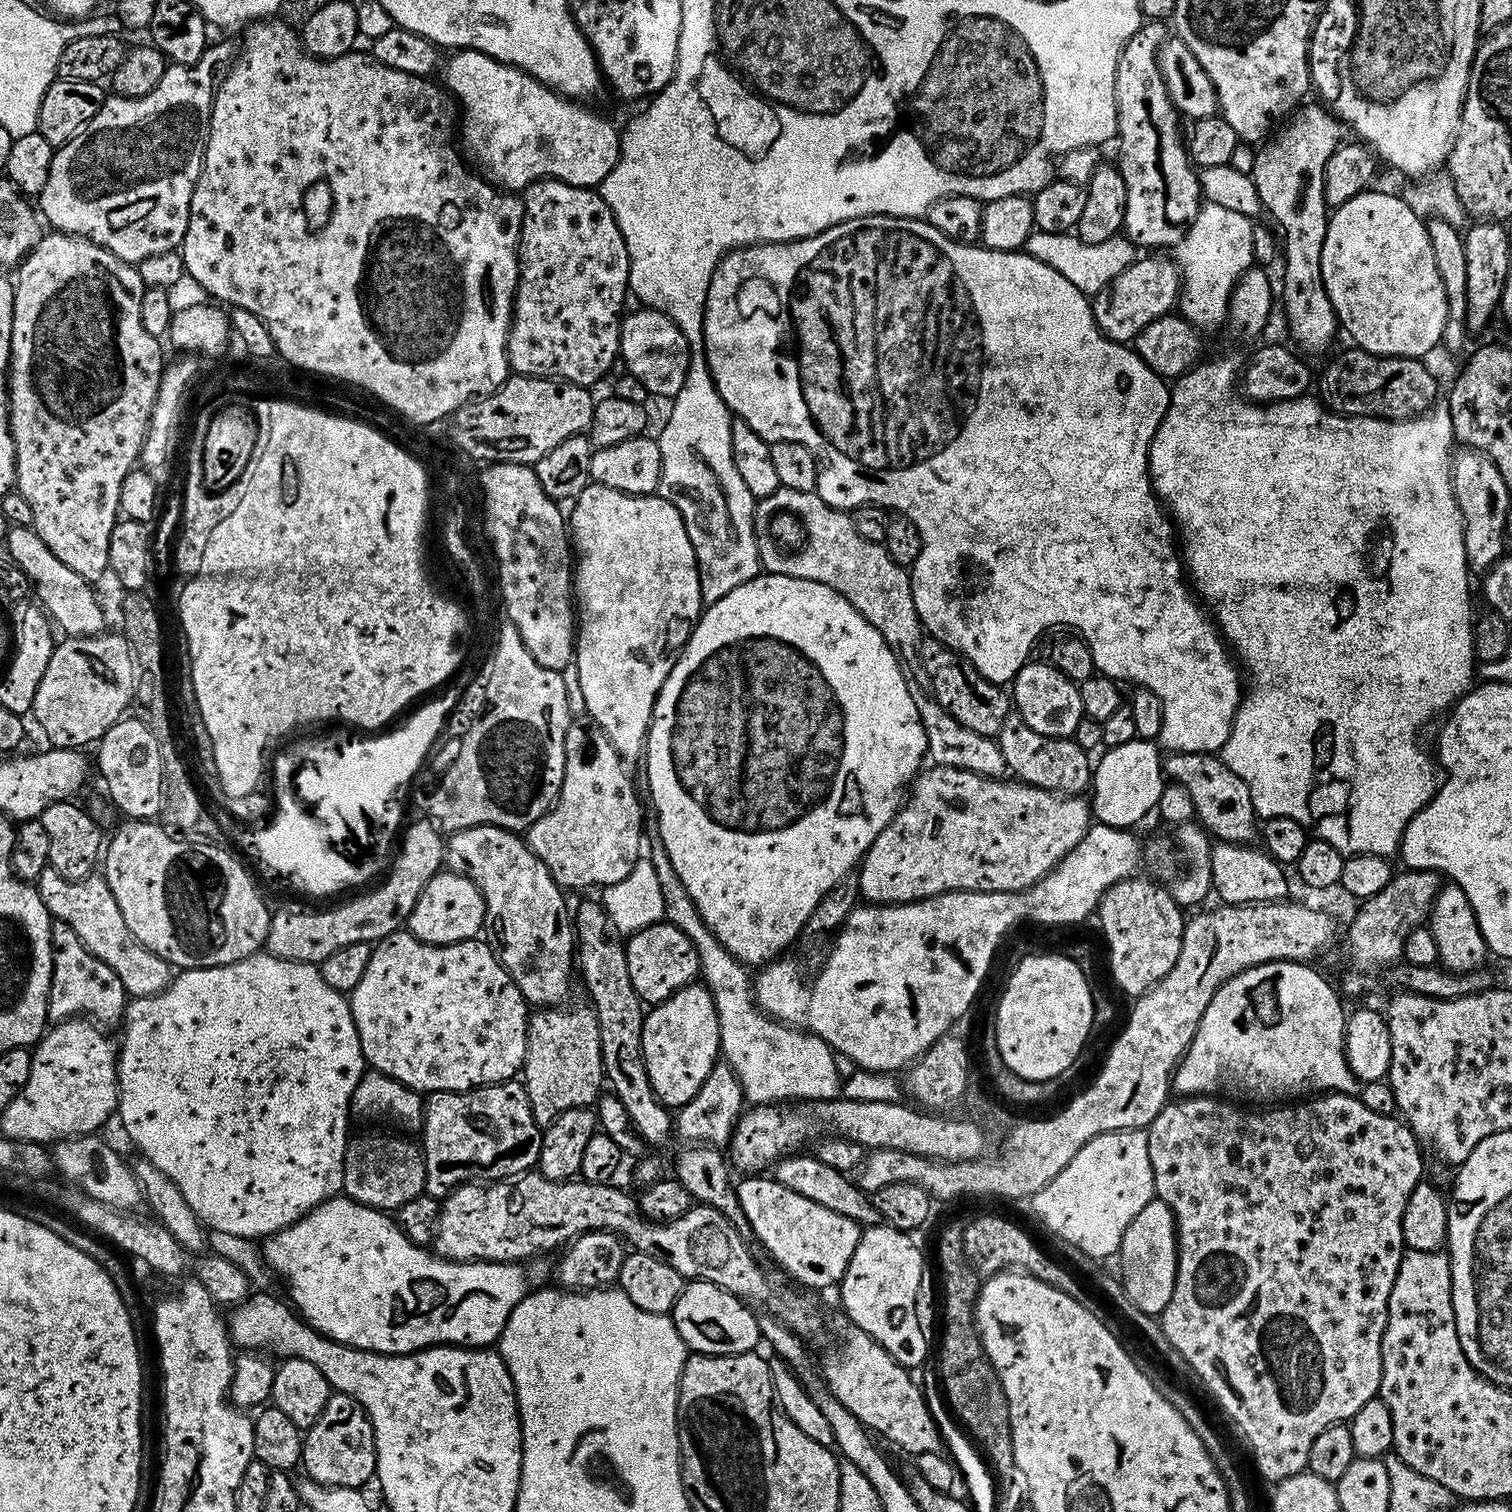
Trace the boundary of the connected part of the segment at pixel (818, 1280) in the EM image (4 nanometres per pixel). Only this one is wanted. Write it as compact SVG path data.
M744 1178L739 1181L738 1195L740 1205L754 1230L759 1247L764 1247L794 1279L797 1285L805 1284L808 1288L835 1289L841 1283L854 1258L854 1250L858 1250L858 1242L862 1235L862 1228L857 1221L849 1216L836 1214L824 1206L804 1198L802 1194L779 1184L772 1178Z

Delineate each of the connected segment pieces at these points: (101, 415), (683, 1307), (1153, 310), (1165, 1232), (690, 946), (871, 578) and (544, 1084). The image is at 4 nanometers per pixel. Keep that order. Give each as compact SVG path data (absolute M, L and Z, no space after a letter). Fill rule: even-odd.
M59 230L53 231L53 236L48 236L36 249L33 250L33 260L25 266L24 272L28 276L37 276L40 279L40 289L33 294L32 297L24 296L24 294L17 295L16 298L16 313L14 314L14 330L12 331L12 363L10 365L10 423L12 426L12 437L16 443L16 484L18 485L18 492L24 499L27 511L32 516L38 518L46 518L52 523L55 535L55 542L57 548L53 550L58 559L72 567L74 571L85 577L85 579L96 582L100 579L104 572L109 571L110 564L108 564L108 551L112 548L112 531L116 528L116 516L121 515L120 495L123 492L124 480L134 472L138 461L141 459L141 452L144 443L147 440L148 429L151 426L152 416L155 414L156 400L159 398L160 385L163 382L163 376L166 367L166 356L156 356L156 344L152 344L152 340L148 340L148 336L144 336L144 328L140 328L140 318L143 316L143 310L136 303L136 296L132 296L132 292L128 292L128 288L124 288L124 284L120 284L120 276L137 276L141 269L133 266L129 261L121 260L120 257L115 256L113 252L109 252L107 248L93 242L91 239L85 238L79 234L65 234Z
M698 1280L689 1283L679 1293L674 1304L674 1319L676 1327L680 1330L680 1335L693 1353L704 1358L709 1356L741 1356L747 1352L755 1353L759 1349L756 1347L760 1344L760 1324L756 1321L756 1316L751 1310L753 1311L745 1301L739 1300L734 1294L713 1284L708 1284L705 1280Z
M1140 258L1095 297L1096 321L1109 340L1128 346L1143 328L1150 327L1155 320L1171 317L1179 296L1180 272L1170 261Z
M1159 1198L1152 1200L1150 1206L1131 1224L1123 1236L1116 1262L1120 1270L1118 1280L1127 1297L1144 1313L1161 1315L1171 1303L1179 1268L1175 1216L1167 1203Z
M656 926L643 933L644 940L636 944L636 969L630 972L632 987L638 992L641 1001L649 1007L659 1007L668 1003L677 993L701 975L698 953L694 949L694 942L679 928L673 926Z
M851 515L828 516L828 520L834 517L840 528L832 524L832 536L828 536L824 528L810 528L810 544L800 548L794 558L794 566L784 567L783 575L830 586L838 594L845 596L880 631L901 665L919 665L922 660L918 647L922 640L922 617L918 611L918 596L912 593L909 573L892 561L885 545L866 542L866 538L862 538L862 534L856 529ZM816 532L820 532L820 536L816 536Z
M544 1010L536 1013L527 1021L532 1029L532 1050L522 1083L537 1125L547 1126L571 1108L591 1105L600 1087L606 1084L606 1061L602 1038L596 1040L596 1032L588 1024L568 1020L568 1016L547 1016Z

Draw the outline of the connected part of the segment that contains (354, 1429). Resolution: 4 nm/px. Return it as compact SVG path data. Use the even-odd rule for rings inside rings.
M333 1394L328 1399L323 1412L315 1417L310 1431L306 1436L306 1451L302 1460L310 1471L311 1479L333 1488L363 1489L364 1483L370 1481L376 1474L376 1432L372 1429L372 1418L365 1412L364 1407L356 1401L355 1396L347 1394Z

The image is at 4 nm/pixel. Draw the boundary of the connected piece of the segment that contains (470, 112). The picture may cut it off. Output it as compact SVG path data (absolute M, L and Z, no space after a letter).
M467 50L453 56L456 57L448 64L446 88L458 101L459 107L460 104L464 107L464 125L458 128L459 139L460 136L464 139L462 156L493 188L508 194L520 194L545 180L568 184L571 188L596 190L616 169L622 151L622 136L619 131L616 133L614 125L607 124L592 112L583 112L576 105L579 103L569 102L556 94L544 96L545 85L535 76L529 76L527 72L502 60Z

